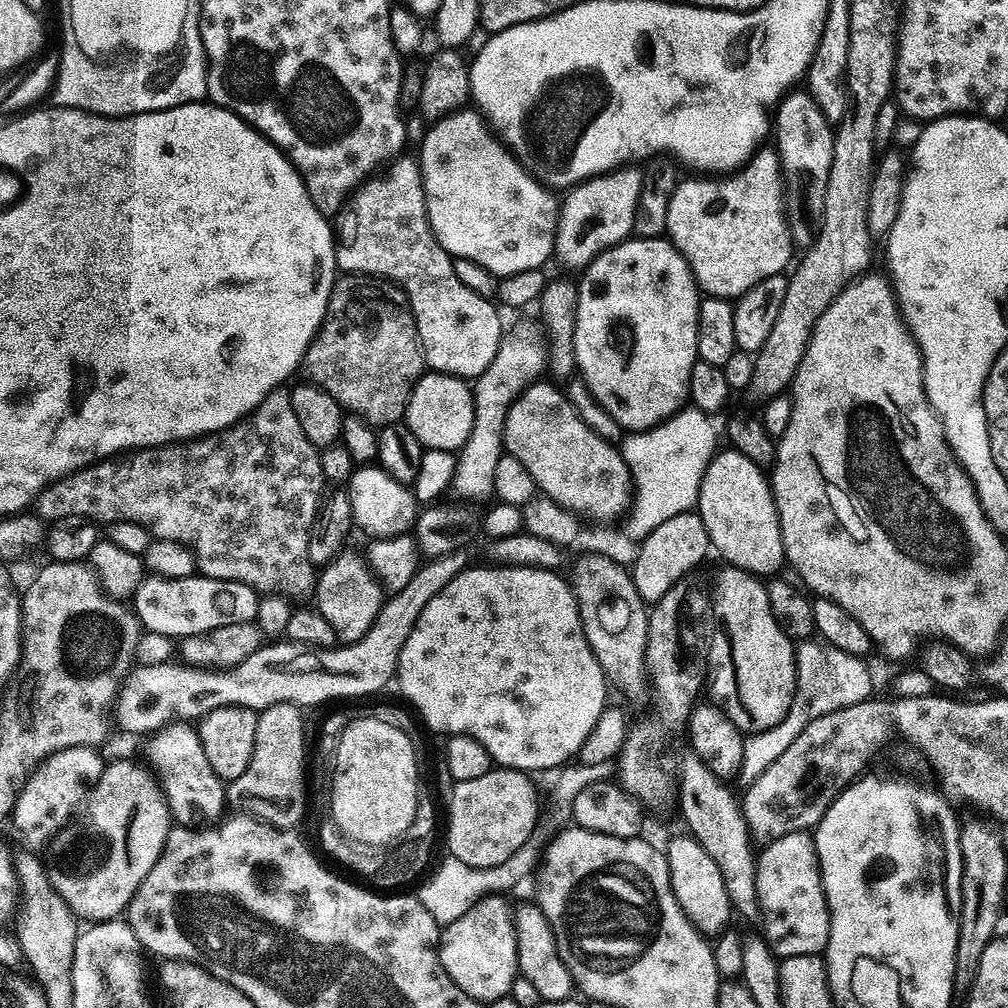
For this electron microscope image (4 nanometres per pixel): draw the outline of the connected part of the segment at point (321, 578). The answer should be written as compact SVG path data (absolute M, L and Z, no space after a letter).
M343 550L336 559L319 569L316 577L314 607L322 614L322 618L326 618L326 622L330 622L330 627L341 645L347 646L362 639L366 630L374 626L385 599L384 588L372 575L367 559L361 553L359 556L356 552Z

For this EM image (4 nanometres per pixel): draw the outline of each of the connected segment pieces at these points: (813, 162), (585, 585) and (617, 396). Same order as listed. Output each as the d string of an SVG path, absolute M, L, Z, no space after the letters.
M792 90L774 109L774 147L780 159L780 174L784 178L784 211L788 231L800 238L808 232L808 216L819 217L824 211L826 182L834 158L834 128L818 110L807 90Z
M589 551L576 557L578 558L572 568L570 583L576 596L586 642L594 658L598 658L598 666L602 666L605 677L615 687L616 684L620 688L645 687L644 655L649 609L634 586L631 571L596 552Z
M629 238L613 248L605 250L601 256L596 256L583 269L581 280L578 280L579 292L577 294L577 325L574 326L574 353L576 358L576 371L579 379L594 394L597 402L620 423L621 428L629 433L645 432L648 428L658 426L664 420L669 420L674 413L685 407L690 390L690 372L694 370L697 362L698 350L698 310L702 293L696 287L696 279L688 263L682 258L682 254L667 239L642 240Z

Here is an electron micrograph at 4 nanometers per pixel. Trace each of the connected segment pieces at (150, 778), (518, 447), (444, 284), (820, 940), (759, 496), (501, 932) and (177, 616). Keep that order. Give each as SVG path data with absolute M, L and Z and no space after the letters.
M116 760L105 763L104 772L90 789L90 795L72 819L59 828L46 845L48 877L72 913L84 922L115 920L127 909L142 878L150 874L164 849L170 827L168 804L155 776L143 763Z
M533 382L520 393L506 416L504 446L507 455L518 458L518 462L522 462L526 470L530 470L530 478L534 478L537 489L543 495L554 498L554 502L585 521L612 522L615 516L620 516L623 512L625 515L629 511L634 500L634 487L624 457L607 440L598 438L598 434L594 434L594 430L590 430L586 422L582 422L578 410L574 410L567 395L555 383Z
M404 154L391 161L388 170L385 176L373 175L355 193L351 203L340 209L334 224L334 232L338 237L337 269L344 274L369 274L378 278L387 273L384 271L389 264L393 272L391 275L406 293L408 305L416 319L416 329L420 335L420 349L424 352L425 365L433 372L445 372L461 378L478 377L482 374L482 370L486 370L486 366L490 366L490 362L494 362L494 354L498 354L498 346L502 339L500 316L496 313L497 305L487 296L474 294L474 290L467 288L458 279L458 274L454 274L454 259L440 245L428 221L419 163L413 157L411 160L408 154Z
M796 831L781 836L776 841L763 845L759 849L756 856L756 893L758 894L758 902L760 903L759 915L764 916L764 929L762 935L772 948L772 952L777 958L785 956L820 956L828 947L828 935L830 934L830 922L832 914L828 910L828 899L824 893L824 883L820 877L820 859L816 853L816 841L807 831Z
M717 451L704 471L695 511L706 526L709 545L731 567L761 578L775 577L776 571L785 567L782 530L769 477L744 454Z
M503 895L484 896L462 918L443 925L440 933L440 961L450 978L470 998L491 1002L509 995L518 975L516 967L516 925L514 908Z
M148 574L136 591L134 611L147 631L183 638L218 630L218 626L234 626L234 622L253 622L260 602L258 593L242 582L226 582L199 574L186 578L162 578Z

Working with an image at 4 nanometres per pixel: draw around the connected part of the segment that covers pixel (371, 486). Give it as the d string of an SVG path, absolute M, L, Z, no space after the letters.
M360 466L346 481L346 491L352 511L352 523L368 538L390 539L413 531L418 515L416 493L407 484L400 484L379 466Z

